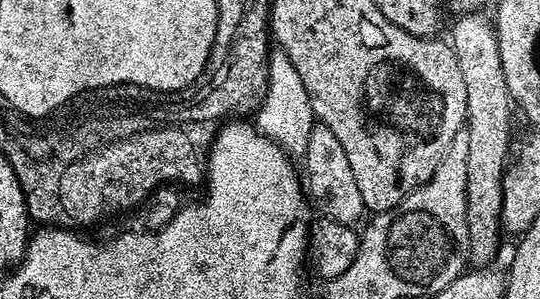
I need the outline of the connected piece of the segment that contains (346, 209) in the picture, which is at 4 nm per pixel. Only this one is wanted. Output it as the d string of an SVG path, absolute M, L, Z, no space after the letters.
M319 124L313 125L302 161L304 161L302 174L306 179L306 194L314 206L316 201L316 206L320 209L319 213L338 224L355 227L356 221L362 216L365 217L366 211L362 194L358 192L358 184L354 181L354 171L350 168L350 160L346 160L346 151L342 149L342 144L338 144L338 136L334 136L330 128Z

